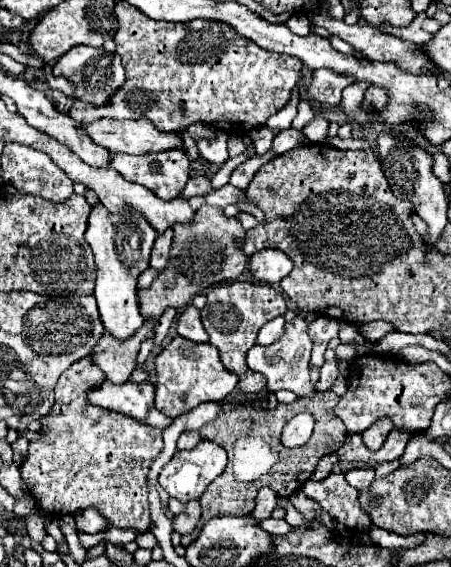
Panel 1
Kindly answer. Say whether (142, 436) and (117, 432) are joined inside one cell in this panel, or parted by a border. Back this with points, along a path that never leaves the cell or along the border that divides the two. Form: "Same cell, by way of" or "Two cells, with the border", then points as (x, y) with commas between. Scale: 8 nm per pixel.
Same cell, by way of (139, 433)

